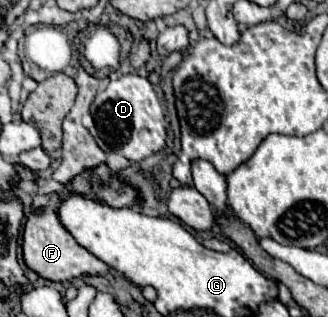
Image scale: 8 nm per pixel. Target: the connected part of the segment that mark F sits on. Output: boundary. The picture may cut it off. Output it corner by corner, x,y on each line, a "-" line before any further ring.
67,192
35,196
31,212
25,222
25,230
23,230
23,260
25,260
25,264
35,274
39,274
41,278
51,280
51,282
69,282
83,274
97,276
97,274
103,274
109,270
109,266
105,262
101,262
91,252
81,248
73,240
73,236
61,226
59,218
57,218
57,206
65,194

